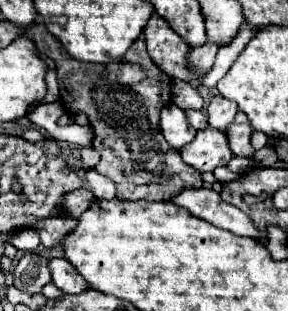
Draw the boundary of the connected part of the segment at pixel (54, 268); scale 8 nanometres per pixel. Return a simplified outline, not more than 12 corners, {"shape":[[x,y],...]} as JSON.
{"shape":[[67,259],[49,261],[53,283],[63,293],[83,293],[89,283]]}

